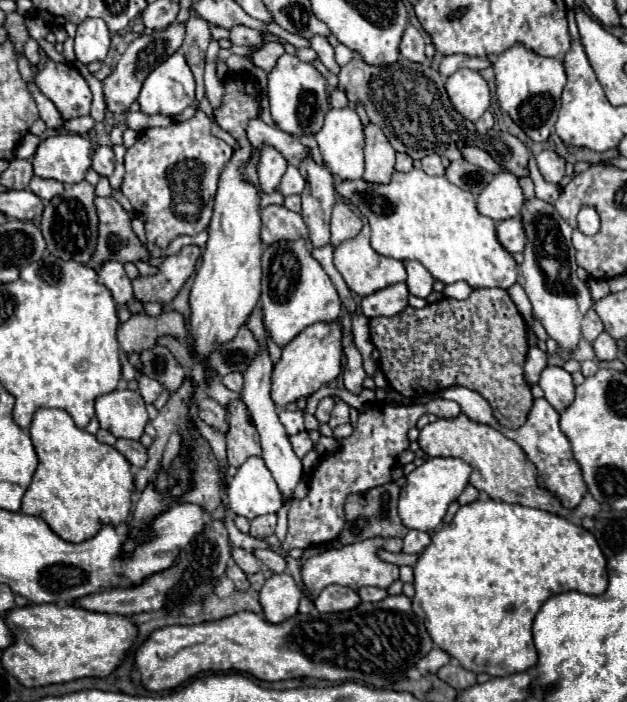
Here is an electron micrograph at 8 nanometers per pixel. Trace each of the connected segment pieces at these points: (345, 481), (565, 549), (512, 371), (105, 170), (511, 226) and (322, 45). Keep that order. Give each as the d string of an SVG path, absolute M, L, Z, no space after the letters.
M436 398L428 404L392 404L376 402L374 406L360 412L354 434L338 440L340 448L322 458L320 466L314 470L310 480L308 496L302 500L292 500L288 510L288 534L282 542L282 548L288 552L292 548L308 548L338 538L344 526L344 500L352 492L364 492L392 480L392 468L400 452L408 450L408 430L416 426L418 418L426 412L432 412L440 418L456 418L460 406L452 400Z
M482 498L482 500L476 500L472 504L460 506L458 512L454 514L452 522L444 524L440 530L436 530L430 536L428 548L424 548L424 552L420 554L420 558L416 562L414 582L416 582L416 594L412 598L412 610L422 614L426 630L428 630L428 634L432 636L432 640L438 648L448 652L466 670L470 670L474 674L486 672L490 676L510 676L514 672L526 672L528 668L536 666L536 662L538 662L538 654L536 654L536 648L534 648L534 642L532 642L532 622L534 622L534 614L540 610L540 606L550 596L556 596L556 594L562 594L562 592L568 592L568 590L578 590L582 594L598 596L608 586L608 574L606 574L606 558L600 552L600 546L598 546L594 534L590 534L582 526L576 526L576 524L568 522L566 518L562 518L558 514L544 512L544 510L526 508L526 506L520 506L520 504L508 504L508 502L500 502L500 500L492 500L492 498Z
M482 288L472 290L472 294L466 300L442 298L440 302L426 304L420 310L406 306L396 316L372 318L370 342L380 352L378 366L384 372L388 386L398 394L402 394L404 398L418 400L420 396L436 394L450 386L464 386L488 400L494 418L504 428L520 428L526 422L534 400L530 386L524 380L524 360L528 352L526 330L528 326L506 290Z
M100 146L100 148L94 152L92 168L94 168L100 176L106 176L106 178L112 176L112 172L114 172L114 152L112 152L110 146Z
M508 218L498 222L498 240L508 252L524 252L524 228L520 218Z
M314 36L314 38L310 40L310 46L316 50L320 62L322 62L332 74L338 74L340 66L338 66L338 62L336 62L336 58L334 58L334 48L330 46L330 42L328 42L326 38L322 38L322 36Z

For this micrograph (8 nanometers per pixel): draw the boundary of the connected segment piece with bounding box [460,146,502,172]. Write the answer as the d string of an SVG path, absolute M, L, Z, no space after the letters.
M476 146L462 148L460 152L462 152L462 158L464 158L464 160L468 160L470 164L476 164L476 166L480 166L480 168L484 168L486 172L500 172L500 170L502 170L502 168L492 160L492 156L490 156L488 152L484 152L484 150L476 148Z

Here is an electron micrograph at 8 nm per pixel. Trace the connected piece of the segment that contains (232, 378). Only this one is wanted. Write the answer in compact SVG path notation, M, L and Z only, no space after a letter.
M230 372L228 376L222 378L222 384L232 392L240 392L242 390L242 374L240 372Z

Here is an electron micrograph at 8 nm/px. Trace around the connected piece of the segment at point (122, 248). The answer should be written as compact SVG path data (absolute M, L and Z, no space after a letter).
M112 196L96 198L96 208L100 224L96 252L90 260L90 266L94 270L100 270L100 266L110 260L126 264L138 260L148 262L152 258L150 250L138 240L132 230L132 220L136 218L134 212L126 212Z

